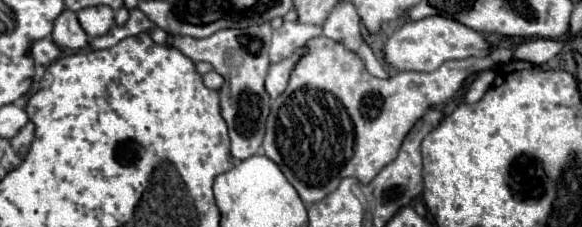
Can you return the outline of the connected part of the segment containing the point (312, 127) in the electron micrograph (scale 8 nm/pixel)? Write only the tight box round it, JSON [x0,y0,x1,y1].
[265,37,513,203]

